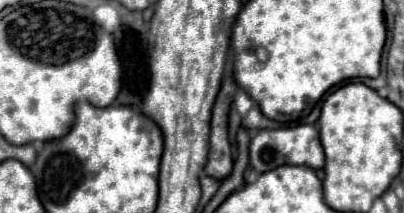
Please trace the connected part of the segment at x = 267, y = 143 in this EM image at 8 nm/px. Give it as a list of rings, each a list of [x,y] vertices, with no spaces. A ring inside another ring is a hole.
[[[298,124],[290,128],[276,128],[276,130],[258,130],[256,136],[250,140],[250,166],[262,174],[274,170],[282,164],[304,164],[310,168],[324,166],[324,148],[320,146],[318,128],[312,124]]]

